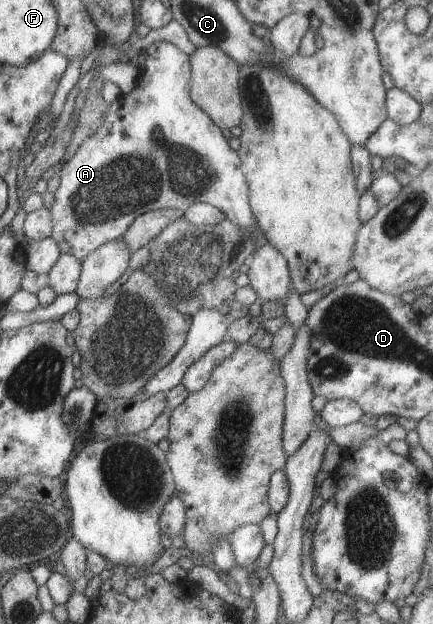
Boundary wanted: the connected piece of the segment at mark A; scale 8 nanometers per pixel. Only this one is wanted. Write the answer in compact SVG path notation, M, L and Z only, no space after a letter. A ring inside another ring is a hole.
M157 40L151 42L145 49L145 60L143 66L140 68L140 76L137 80L135 89L132 89L129 93L120 94L120 97L115 101L108 104L108 110L104 115L103 121L100 126L91 134L85 141L76 149L76 152L61 165L59 174L60 182L58 188L53 192L54 201L50 207L51 216L51 235L50 238L55 241L61 254L69 254L76 257L82 262L90 251L93 251L96 247L107 243L108 241L120 238L122 233L127 229L128 225L139 214L153 211L164 210L173 208L175 210L181 210L184 212L191 204L197 202L205 202L211 204L213 207L219 209L226 215L226 219L229 220L234 226L246 232L252 238L252 245L254 251L259 246L262 246L266 241L265 236L259 229L256 219L252 214L250 205L248 204L248 185L242 170L242 163L240 162L238 152L233 151L227 144L227 140L221 136L221 130L209 119L206 113L203 113L189 97L189 82L190 82L190 63L188 55L183 53L180 49L177 49L175 45L167 42L166 40Z

